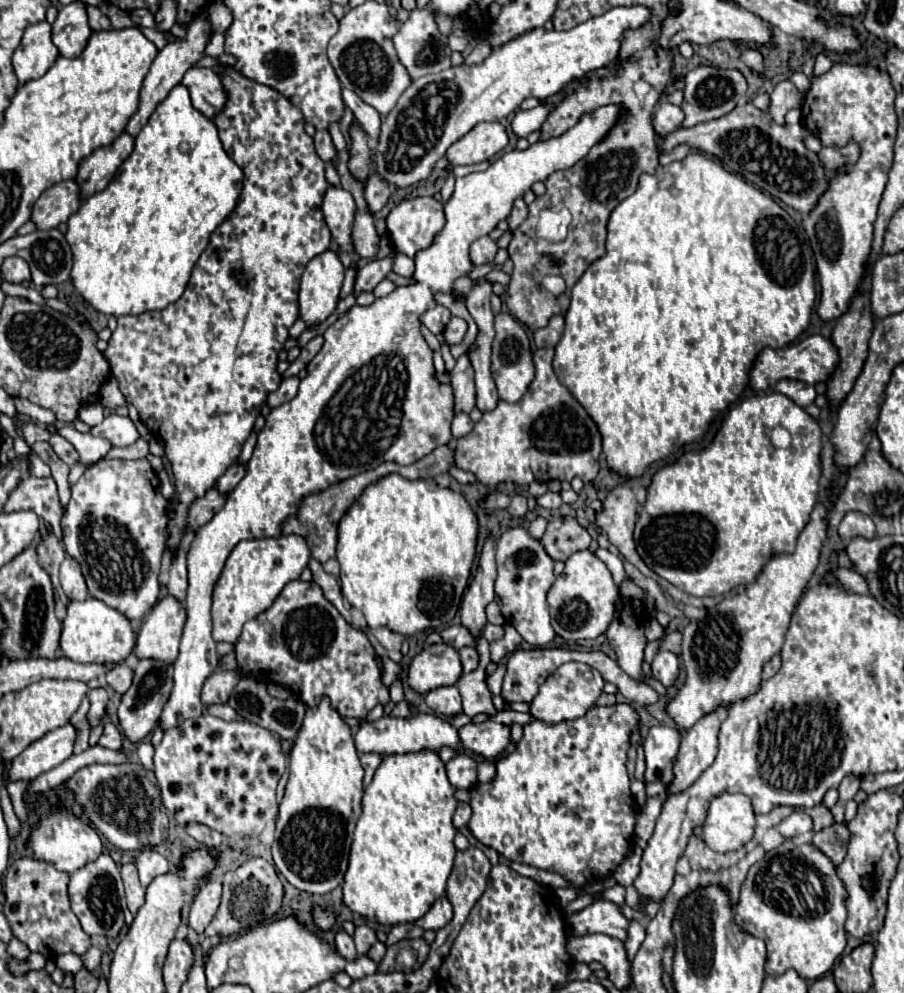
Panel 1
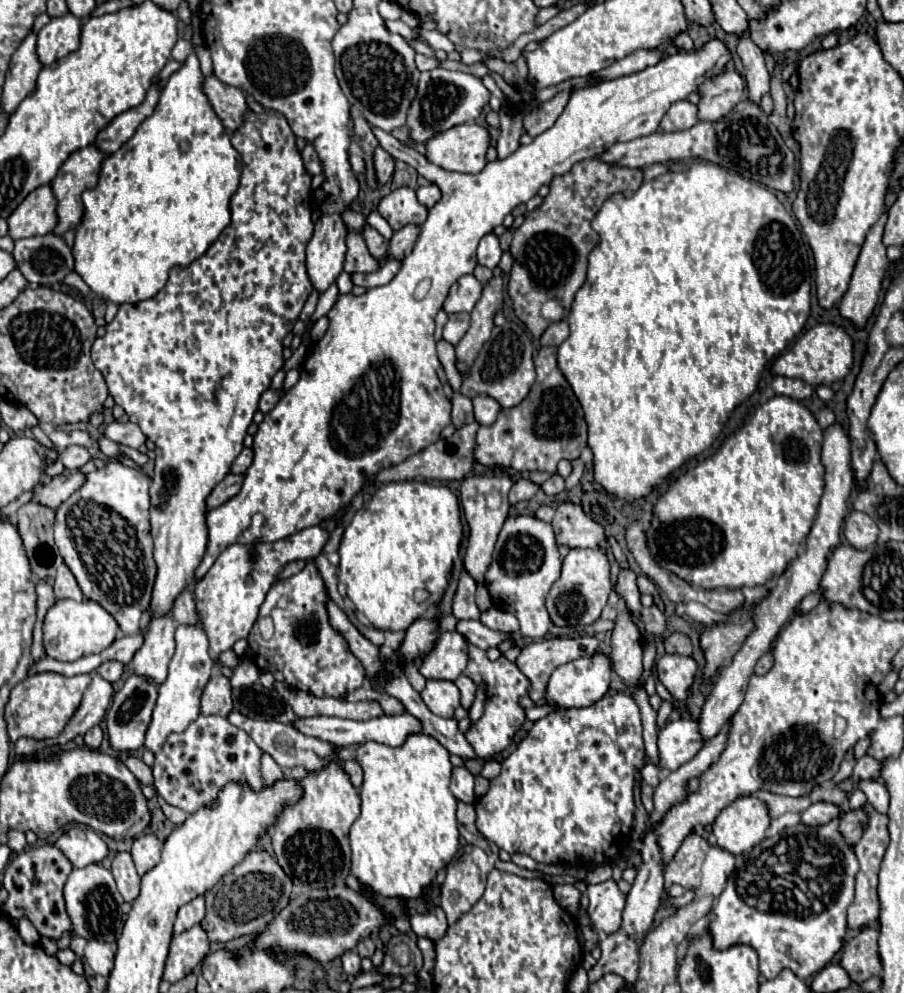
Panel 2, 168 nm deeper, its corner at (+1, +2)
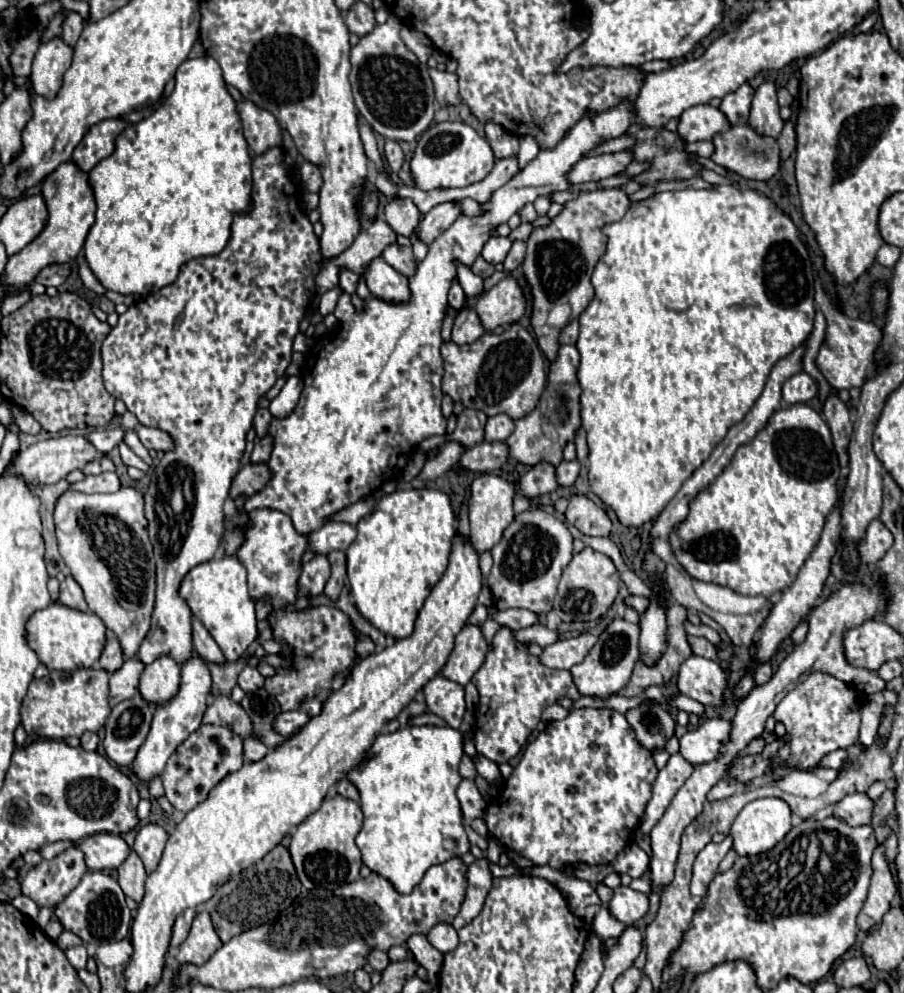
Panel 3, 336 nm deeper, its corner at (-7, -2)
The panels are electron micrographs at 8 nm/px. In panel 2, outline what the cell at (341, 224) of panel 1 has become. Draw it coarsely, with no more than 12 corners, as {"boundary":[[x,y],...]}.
{"boundary":[[348,228],[344,270],[374,272],[378,260],[370,256],[362,234]]}

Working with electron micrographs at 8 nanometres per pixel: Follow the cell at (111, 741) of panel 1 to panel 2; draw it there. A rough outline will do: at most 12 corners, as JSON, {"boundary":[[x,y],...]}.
{"boundary":[[94,726],[86,732],[84,742],[98,748],[104,738],[102,728]]}

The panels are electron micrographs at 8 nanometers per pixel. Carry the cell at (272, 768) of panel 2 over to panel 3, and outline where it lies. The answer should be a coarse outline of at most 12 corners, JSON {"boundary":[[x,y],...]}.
{"boundary":[[260,738],[244,740],[244,758],[248,762],[266,756],[268,748]]}

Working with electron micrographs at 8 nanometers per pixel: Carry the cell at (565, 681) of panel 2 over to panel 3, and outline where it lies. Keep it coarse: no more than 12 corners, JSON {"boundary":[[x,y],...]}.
{"boundary":[[614,618],[570,668],[582,696],[616,694],[640,656],[640,628]]}

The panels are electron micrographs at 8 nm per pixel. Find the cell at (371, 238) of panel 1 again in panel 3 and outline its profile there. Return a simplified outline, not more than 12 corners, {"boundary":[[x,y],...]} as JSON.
{"boundary":[[392,244],[382,258],[406,278],[416,272],[412,248]]}

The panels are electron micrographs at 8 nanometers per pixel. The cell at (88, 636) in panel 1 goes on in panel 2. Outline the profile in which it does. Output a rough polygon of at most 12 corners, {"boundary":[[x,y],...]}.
{"boundary":[[56,600],[44,618],[50,658],[102,652],[116,620],[94,600]]}

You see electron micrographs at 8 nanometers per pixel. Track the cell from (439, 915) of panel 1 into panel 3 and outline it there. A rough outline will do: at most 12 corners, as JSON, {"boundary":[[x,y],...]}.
{"boundary":[[436,924],[428,932],[430,944],[442,954],[458,944],[458,932],[450,924]]}

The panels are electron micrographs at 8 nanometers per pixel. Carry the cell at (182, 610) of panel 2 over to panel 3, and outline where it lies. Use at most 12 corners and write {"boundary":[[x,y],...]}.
{"boundary":[[192,618],[194,650],[202,660],[224,664],[210,632]]}

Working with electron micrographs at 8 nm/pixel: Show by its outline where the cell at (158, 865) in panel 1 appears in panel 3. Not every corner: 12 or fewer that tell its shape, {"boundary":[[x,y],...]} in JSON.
{"boundary":[[158,824],[138,830],[134,850],[148,874],[156,870],[168,834]]}

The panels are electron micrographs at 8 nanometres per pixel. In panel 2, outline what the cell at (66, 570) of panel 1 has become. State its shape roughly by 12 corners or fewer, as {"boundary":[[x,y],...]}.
{"boundary":[[66,564],[58,568],[54,594],[58,600],[82,600],[82,590]]}

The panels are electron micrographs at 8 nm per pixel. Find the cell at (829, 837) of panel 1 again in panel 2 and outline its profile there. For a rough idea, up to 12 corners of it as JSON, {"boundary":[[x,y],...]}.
{"boundary":[[848,810],[840,834],[856,844],[866,826],[862,810]]}

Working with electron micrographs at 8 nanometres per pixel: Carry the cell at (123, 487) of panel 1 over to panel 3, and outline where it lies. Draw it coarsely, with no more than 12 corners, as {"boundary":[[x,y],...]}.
{"boundary":[[68,488],[58,550],[88,608],[134,658],[156,562],[144,496]]}

